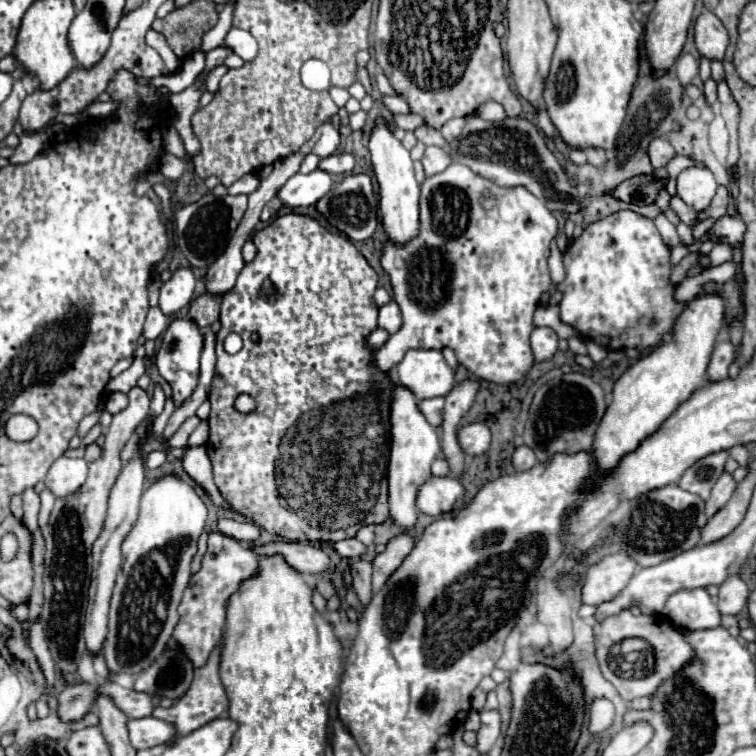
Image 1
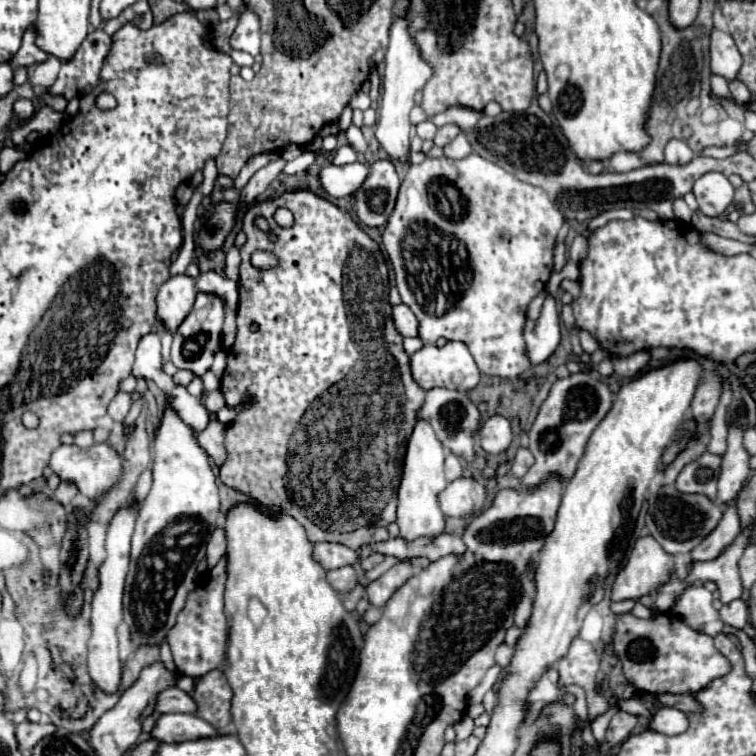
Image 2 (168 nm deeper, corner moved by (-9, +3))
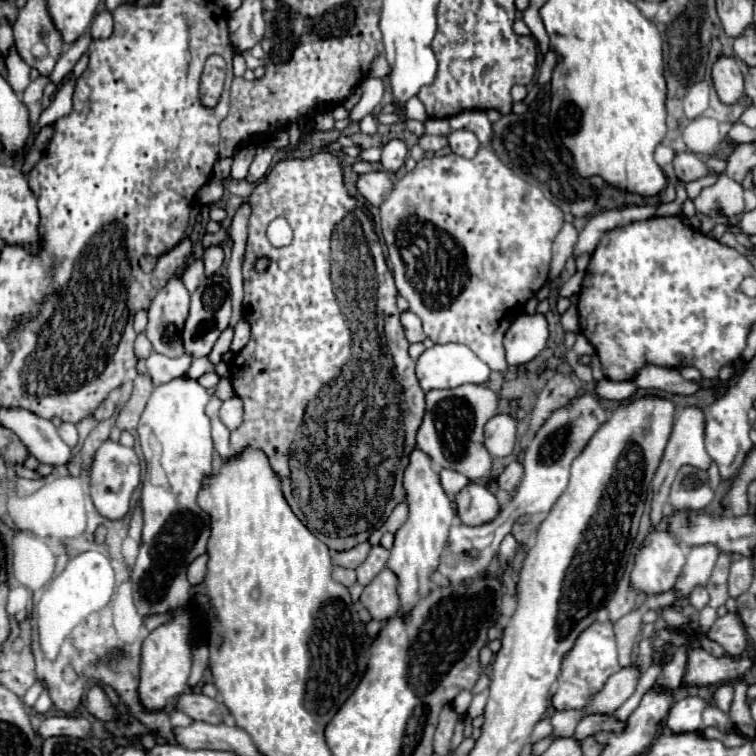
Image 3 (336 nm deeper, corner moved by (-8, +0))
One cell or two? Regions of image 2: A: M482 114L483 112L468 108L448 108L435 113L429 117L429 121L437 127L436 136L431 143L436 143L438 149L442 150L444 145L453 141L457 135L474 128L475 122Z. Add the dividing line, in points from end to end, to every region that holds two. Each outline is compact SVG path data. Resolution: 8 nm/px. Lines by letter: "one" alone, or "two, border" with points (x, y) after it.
A: two, border (437, 128), (443, 124), (453, 122), (464, 131)

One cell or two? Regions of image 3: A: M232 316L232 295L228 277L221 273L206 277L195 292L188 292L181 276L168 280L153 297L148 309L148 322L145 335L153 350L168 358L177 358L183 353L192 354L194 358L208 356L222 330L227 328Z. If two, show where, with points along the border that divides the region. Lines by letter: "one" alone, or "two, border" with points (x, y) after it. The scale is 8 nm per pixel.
A: two, border (190, 293), (189, 311), (182, 329), (182, 344), (185, 352)

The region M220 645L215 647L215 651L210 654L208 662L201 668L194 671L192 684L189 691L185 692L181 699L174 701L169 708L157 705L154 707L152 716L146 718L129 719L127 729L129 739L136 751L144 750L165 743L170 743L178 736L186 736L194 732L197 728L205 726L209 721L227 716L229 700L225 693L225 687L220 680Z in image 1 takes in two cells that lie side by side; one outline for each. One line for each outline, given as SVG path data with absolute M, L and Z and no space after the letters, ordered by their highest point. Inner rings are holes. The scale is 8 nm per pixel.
M217 645L215 651L210 654L208 662L194 671L189 691L185 692L185 695L181 696L181 699L174 701L173 705L169 708L161 707L158 704L154 707L152 715L173 723L177 728L177 737L181 735L186 736L186 734L194 732L197 728L205 726L209 721L227 716L229 700L225 693L225 687L220 680L219 665L220 645Z
M155 715L129 719L127 729L131 744L136 751L170 743L177 737L176 726Z

